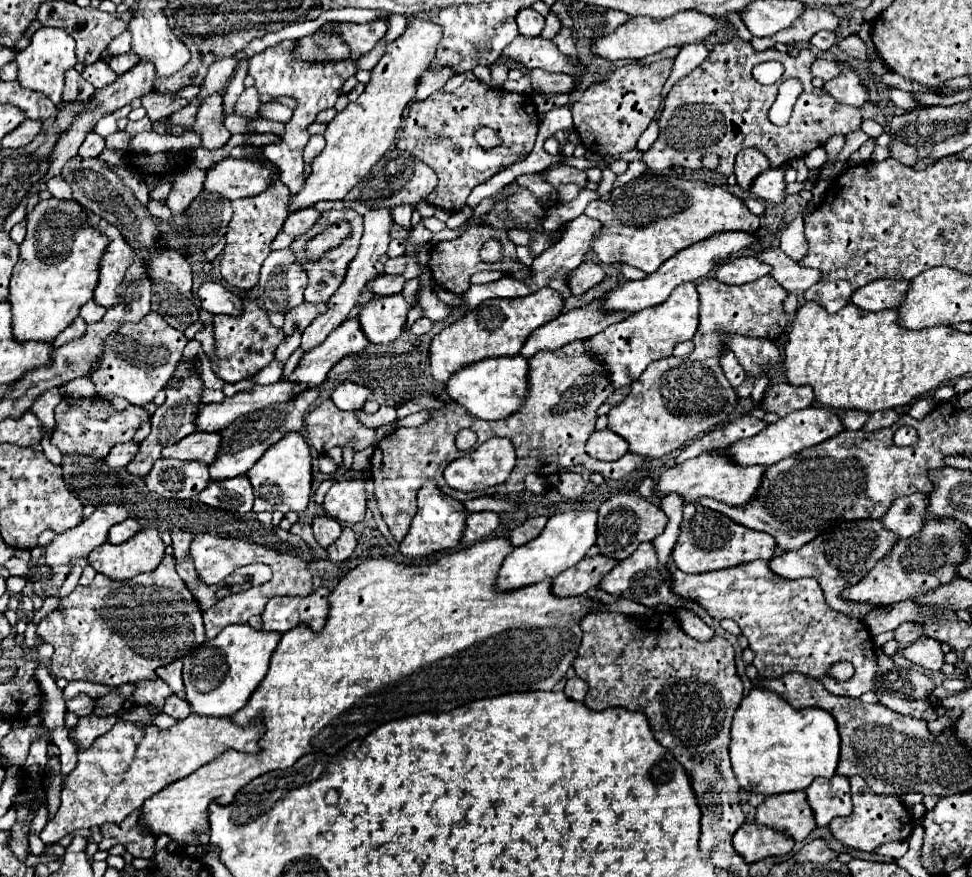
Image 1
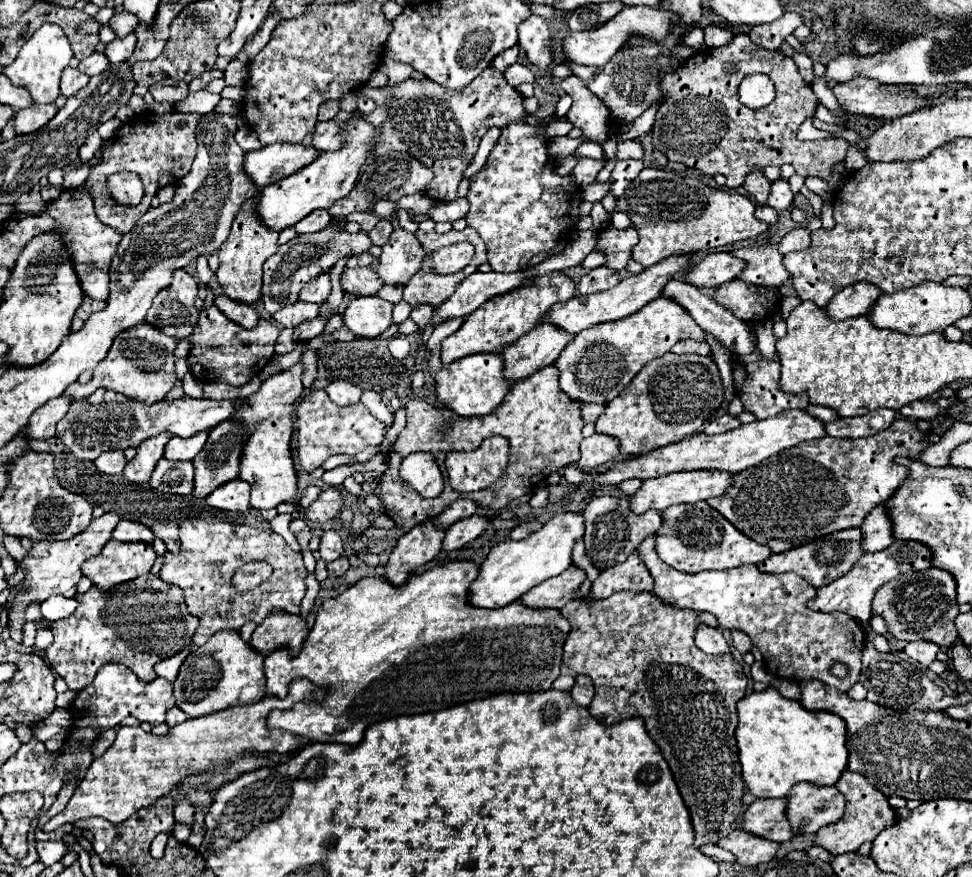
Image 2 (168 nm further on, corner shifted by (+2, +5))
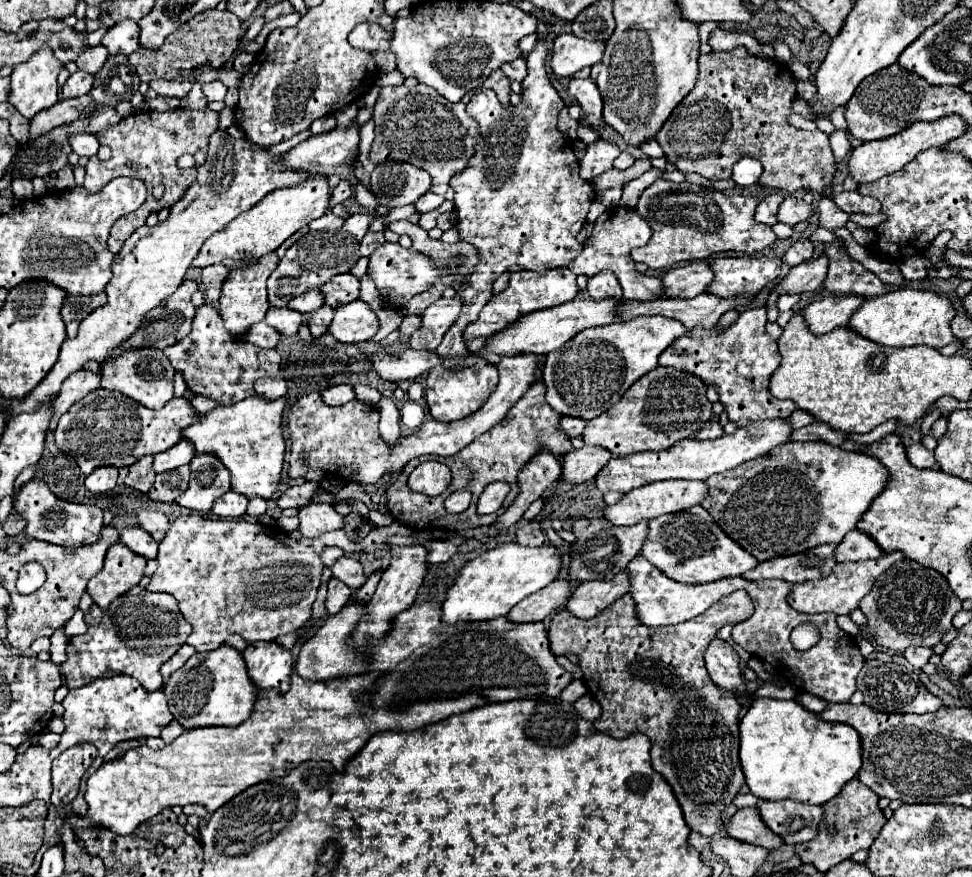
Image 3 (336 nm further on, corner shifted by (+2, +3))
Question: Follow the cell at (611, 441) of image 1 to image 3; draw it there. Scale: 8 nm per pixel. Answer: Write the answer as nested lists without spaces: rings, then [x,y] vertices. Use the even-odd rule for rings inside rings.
[[[582,447],[576,451],[570,451],[562,459],[562,475],[560,479],[572,485],[586,483],[598,475],[602,465],[610,461],[608,449],[600,447]]]

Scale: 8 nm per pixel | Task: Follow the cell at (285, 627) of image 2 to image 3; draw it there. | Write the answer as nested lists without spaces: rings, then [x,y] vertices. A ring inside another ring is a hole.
[[[260,641],[256,645],[248,645],[242,655],[248,675],[258,689],[278,689],[280,693],[290,689],[290,673],[294,665],[292,651],[272,641]]]

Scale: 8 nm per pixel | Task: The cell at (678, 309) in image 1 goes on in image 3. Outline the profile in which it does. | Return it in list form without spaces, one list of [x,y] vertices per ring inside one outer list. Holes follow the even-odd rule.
[[[636,317],[626,323],[610,323],[602,327],[584,329],[584,333],[572,337],[568,345],[562,345],[560,349],[546,355],[542,375],[542,381],[546,385],[546,403],[560,415],[580,417],[586,421],[606,413],[614,403],[620,401],[620,397],[630,389],[632,383],[636,383],[642,375],[646,375],[656,367],[658,355],[684,333],[686,333],[684,325],[678,325],[678,321],[666,317]]]

